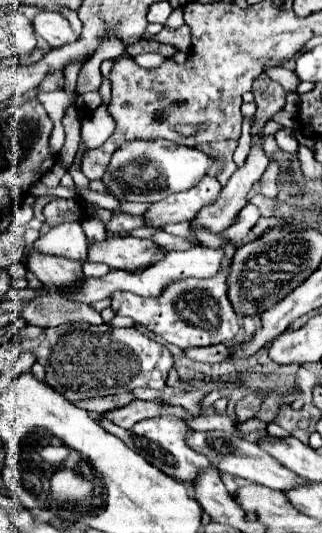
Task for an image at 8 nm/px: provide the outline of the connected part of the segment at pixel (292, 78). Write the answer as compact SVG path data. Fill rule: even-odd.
M272 67L272 69L266 69L266 73L268 73L272 79L276 79L276 81L284 87L286 93L296 93L298 85L302 83L300 77L298 77L294 71L288 71L288 69L284 69L284 67Z

